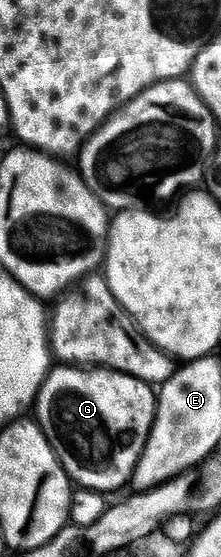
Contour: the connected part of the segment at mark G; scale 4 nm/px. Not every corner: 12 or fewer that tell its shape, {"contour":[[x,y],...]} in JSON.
{"contour":[[53,369],[36,425],[77,487],[132,481],[157,391],[116,370]]}

